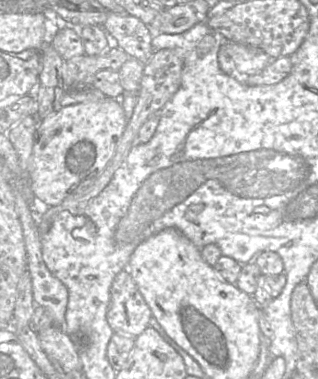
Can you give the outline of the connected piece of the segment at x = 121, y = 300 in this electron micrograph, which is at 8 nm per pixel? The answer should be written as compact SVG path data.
M121 271L115 276L110 295L107 321L115 334L138 336L150 326L152 311L130 274Z

